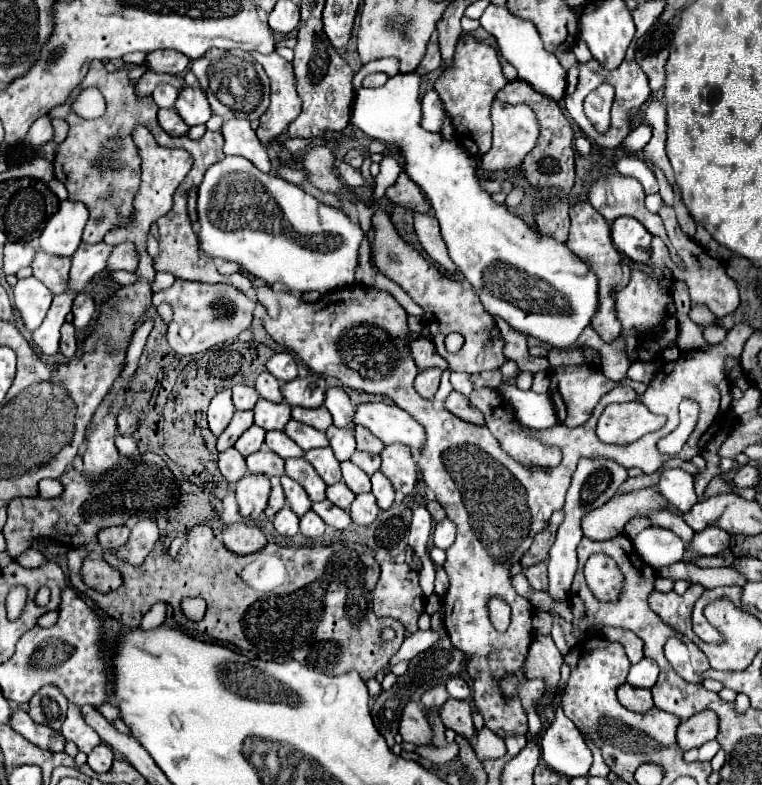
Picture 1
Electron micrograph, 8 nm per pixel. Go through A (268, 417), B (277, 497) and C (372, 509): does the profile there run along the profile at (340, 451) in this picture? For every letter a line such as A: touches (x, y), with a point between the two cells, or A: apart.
A: apart
B: apart
C: apart

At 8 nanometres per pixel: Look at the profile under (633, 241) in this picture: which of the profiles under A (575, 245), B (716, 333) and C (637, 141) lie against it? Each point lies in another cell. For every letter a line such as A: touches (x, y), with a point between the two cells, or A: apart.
A: touches (613, 243)
B: apart
C: apart

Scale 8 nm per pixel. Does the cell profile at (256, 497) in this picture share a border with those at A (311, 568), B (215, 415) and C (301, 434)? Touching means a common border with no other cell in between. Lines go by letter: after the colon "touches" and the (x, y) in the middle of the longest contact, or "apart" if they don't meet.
A: apart
B: apart
C: apart

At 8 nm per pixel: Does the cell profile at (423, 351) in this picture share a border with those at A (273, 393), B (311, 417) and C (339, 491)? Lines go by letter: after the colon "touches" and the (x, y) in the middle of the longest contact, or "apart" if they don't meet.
A: apart
B: apart
C: apart

